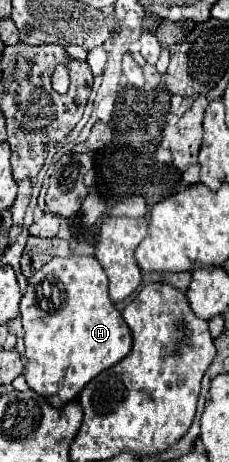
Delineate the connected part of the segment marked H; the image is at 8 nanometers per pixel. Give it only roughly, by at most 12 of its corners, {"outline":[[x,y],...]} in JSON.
{"outline":[[95,257],[21,299],[25,379],[61,407],[131,351]]}

